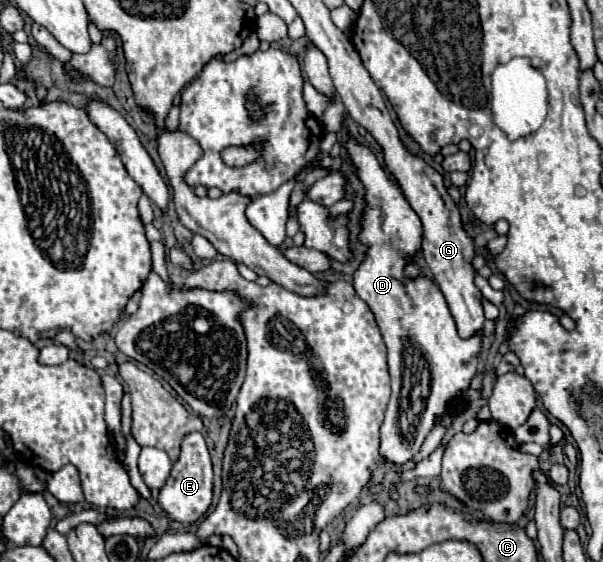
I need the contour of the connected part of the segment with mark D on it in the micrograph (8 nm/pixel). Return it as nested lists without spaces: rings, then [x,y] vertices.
[[[351,135],[345,143],[347,155],[351,157],[351,163],[357,169],[357,177],[365,187],[365,209],[361,215],[361,233],[357,235],[359,243],[367,247],[367,253],[363,261],[359,263],[357,271],[353,273],[353,287],[357,295],[371,307],[377,325],[381,329],[383,341],[387,345],[387,361],[389,361],[389,375],[391,375],[391,401],[385,411],[385,421],[381,425],[381,455],[395,463],[403,465],[411,461],[411,457],[419,451],[423,439],[433,429],[435,417],[445,413],[449,407],[449,401],[453,397],[459,397],[467,387],[473,375],[477,373],[477,357],[481,353],[481,337],[473,335],[469,339],[461,339],[453,321],[453,315],[447,307],[447,301],[437,287],[437,283],[427,277],[405,277],[405,265],[409,261],[419,261],[421,241],[423,241],[423,227],[419,215],[411,209],[407,203],[401,187],[393,177],[383,169],[377,161],[377,157],[371,153],[369,147],[355,141]]]

